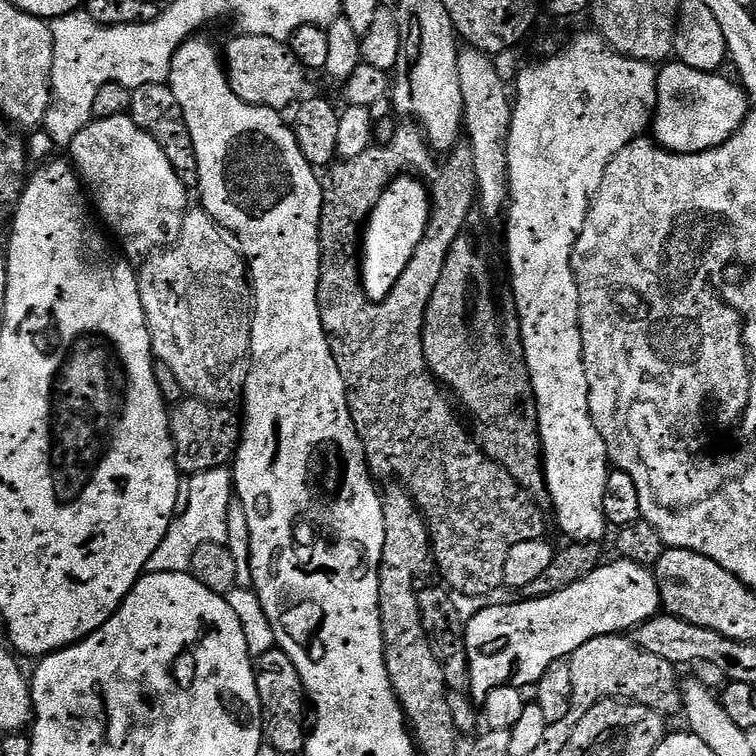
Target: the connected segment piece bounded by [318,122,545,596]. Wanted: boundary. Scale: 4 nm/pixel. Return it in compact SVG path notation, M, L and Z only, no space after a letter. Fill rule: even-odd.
M404 122L404 125L397 127L395 131L393 131L390 139L387 142L384 142L384 145L379 148L379 146L373 146L367 148L362 154L358 154L358 158L350 158L349 160L340 160L339 162L333 163L331 167L327 169L326 175L323 177L322 180L322 187L324 190L324 205L322 206L322 214L320 215L320 277L318 278L318 310L320 311L320 317L322 318L322 326L324 327L324 333L326 334L326 338L328 339L328 345L330 346L330 350L332 351L332 357L334 358L334 362L338 366L338 370L342 374L342 382L344 385L348 387L348 409L350 410L350 414L352 415L352 421L354 422L354 426L356 427L356 433L358 434L358 438L362 442L362 446L364 447L364 457L368 460L368 471L372 473L373 477L379 478L380 476L384 479L384 482L392 482L396 481L399 482L403 487L407 488L410 495L412 495L412 500L416 504L416 509L420 511L424 515L424 521L426 522L426 526L428 527L428 537L432 539L432 558L434 561L434 568L435 571L438 573L440 571L440 576L445 585L453 593L461 592L464 596L480 596L484 592L484 587L488 584L488 544L504 544L503 546L511 546L513 544L517 544L518 542L530 542L531 540L539 540L541 537L545 535L544 533L544 515L545 513L536 505L529 498L529 496L524 493L522 490L522 486L518 486L518 482L514 482L514 478L510 478L510 474L506 474L506 470L502 470L502 466L498 466L494 461L488 457L485 452L480 450L480 447L475 442L475 439L469 431L467 427L464 428L462 425L456 421L456 416L452 413L452 408L448 405L449 397L446 395L445 389L441 387L441 385L436 383L434 377L432 377L432 372L428 369L428 363L426 362L426 358L424 357L424 351L422 350L422 326L424 325L424 315L426 314L426 306L430 302L430 294L434 294L434 285L438 282L438 278L442 278L442 270L444 269L444 263L446 262L446 258L450 254L451 248L448 247L448 244L454 246L454 242L456 240L461 239L462 232L460 232L460 224L464 224L468 220L468 215L471 214L472 208L474 212L474 205L477 203L478 200L478 193L476 190L476 175L474 174L474 154L472 153L472 149L467 146L457 146L452 149L451 152L447 153L446 159L448 160L445 162L444 165L436 164L437 157L434 155L431 148L428 146L428 141L424 139L424 133L420 131L419 127L415 123L412 122ZM397 174L415 174L419 179L423 180L431 197L432 197L432 219L428 221L428 228L424 232L424 237L422 238L422 242L418 246L418 250L416 251L416 259L412 261L410 265L410 270L404 273L404 279L400 280L396 283L396 287L390 293L387 298L387 302L373 302L369 300L368 295L364 293L364 285L360 282L360 265L358 263L358 245L361 243L362 240L362 228L361 225L365 223L368 219L368 213L376 204L376 200L379 196L385 192L388 188L390 181L395 177Z

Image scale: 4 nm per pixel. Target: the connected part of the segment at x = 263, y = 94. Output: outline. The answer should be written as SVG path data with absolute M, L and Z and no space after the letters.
M236 34L228 45L223 45L222 63L228 74L230 90L250 106L273 108L275 112L283 113L284 108L291 109L305 95L306 70L283 40Z

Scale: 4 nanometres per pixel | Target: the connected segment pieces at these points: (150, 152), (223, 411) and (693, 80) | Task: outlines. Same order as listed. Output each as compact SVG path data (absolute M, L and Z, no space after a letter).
M131 115L93 120L76 135L70 152L70 163L90 197L95 215L102 224L104 219L103 227L109 233L116 235L129 261L139 261L175 240L184 213L190 208L189 189L174 174L174 166L162 154L162 146L138 127Z
M185 398L171 409L168 425L172 431L172 445L176 466L189 477L200 472L225 467L240 447L241 421L228 406L208 404L204 400Z
M668 62L659 69L656 78L656 106L650 132L656 143L670 152L705 152L725 144L744 125L749 111L750 101L739 83L731 84L724 74L699 72L679 62Z

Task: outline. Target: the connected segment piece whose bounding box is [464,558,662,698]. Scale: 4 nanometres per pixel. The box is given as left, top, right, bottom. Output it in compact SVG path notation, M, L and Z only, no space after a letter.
M616 558L613 564L608 562L601 563L599 568L596 568L590 574L586 574L586 578L582 578L578 582L574 582L570 586L566 586L566 590L555 592L549 596L543 596L537 600L521 599L520 604L500 604L497 608L484 608L471 621L467 621L464 630L464 649L468 655L468 687L471 695L476 698L487 696L488 691L492 688L501 686L534 686L542 678L542 674L546 674L546 666L550 666L555 660L563 660L571 657L572 653L578 650L578 646L586 646L586 642L590 642L595 636L615 636L617 634L631 633L632 629L638 624L644 624L652 616L657 615L661 611L662 605L660 602L660 591L656 585L655 575L645 565L635 564L623 558Z

